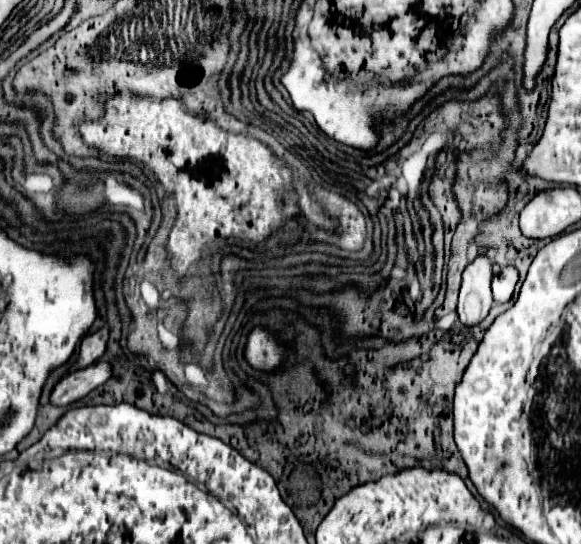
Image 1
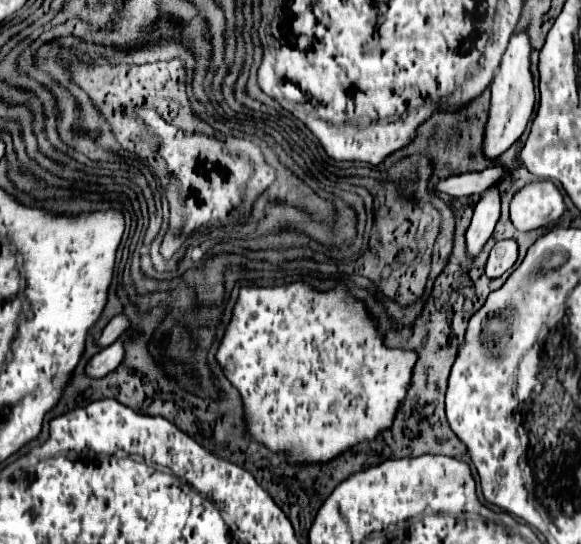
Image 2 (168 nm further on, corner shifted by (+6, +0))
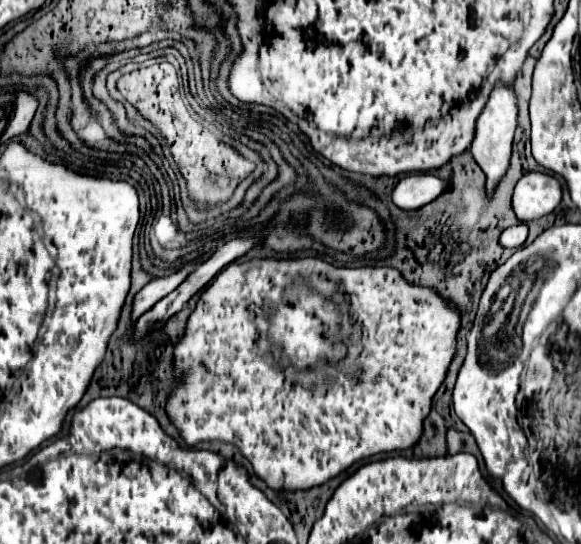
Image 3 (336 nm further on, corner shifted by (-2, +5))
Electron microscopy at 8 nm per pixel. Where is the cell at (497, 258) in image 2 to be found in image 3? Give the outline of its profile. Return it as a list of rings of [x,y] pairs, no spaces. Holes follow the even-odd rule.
[[[520,223],[520,225],[504,229],[502,235],[500,235],[500,243],[504,247],[520,247],[520,245],[524,245],[526,235],[528,235],[528,225]]]

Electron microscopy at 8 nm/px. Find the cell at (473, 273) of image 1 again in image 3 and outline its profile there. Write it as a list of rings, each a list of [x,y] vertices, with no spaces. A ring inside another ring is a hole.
[[[496,85],[496,89],[490,95],[490,101],[486,103],[482,115],[478,117],[476,137],[474,137],[474,143],[470,147],[470,153],[474,155],[476,163],[482,167],[482,171],[488,177],[488,181],[486,181],[488,193],[494,191],[494,187],[500,183],[500,179],[504,177],[504,173],[508,169],[512,139],[514,139],[514,131],[516,131],[516,115],[518,115],[518,109],[516,109],[514,89],[506,89],[504,85]]]

